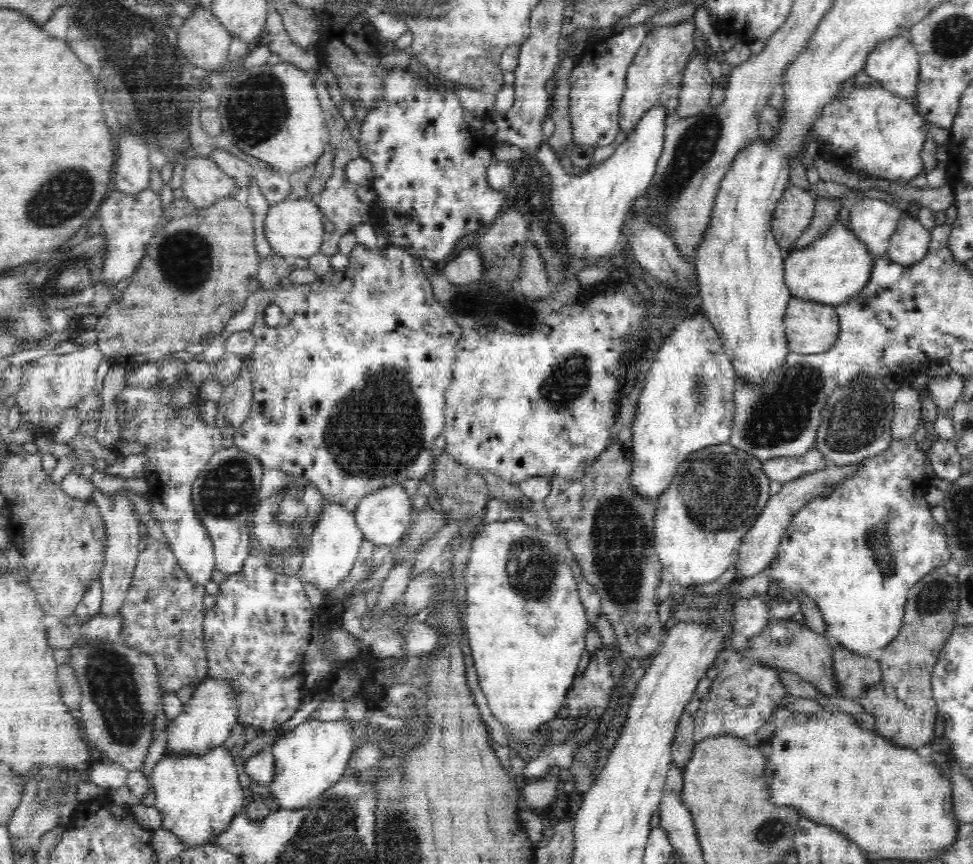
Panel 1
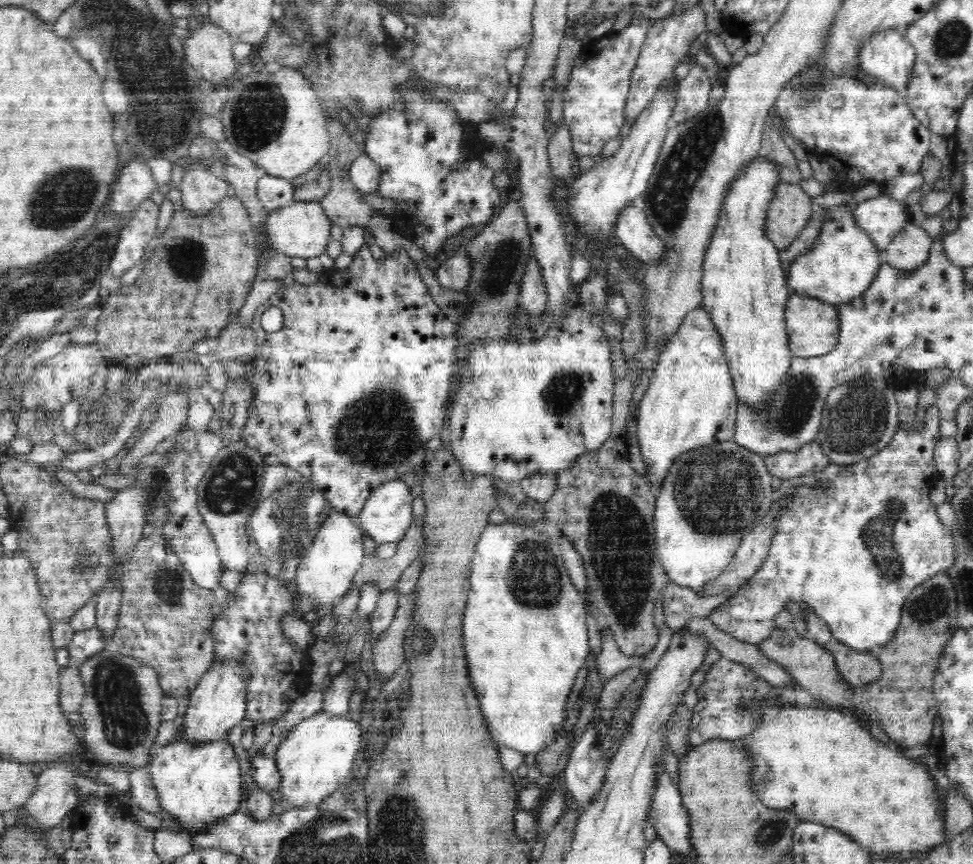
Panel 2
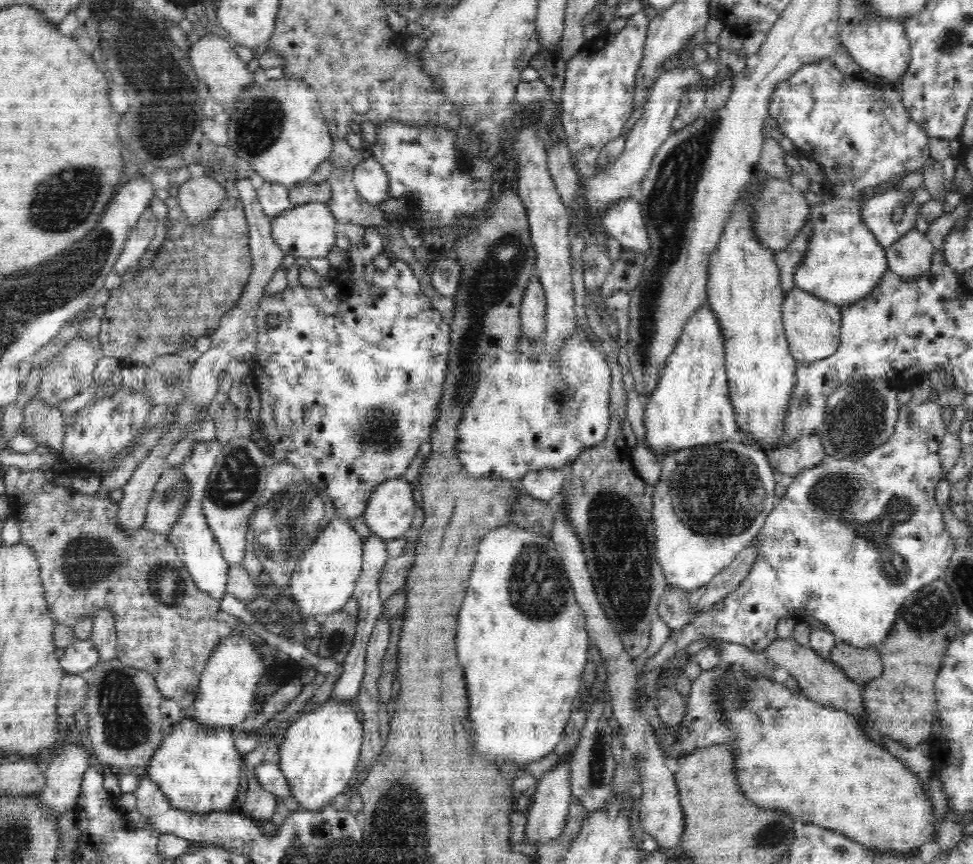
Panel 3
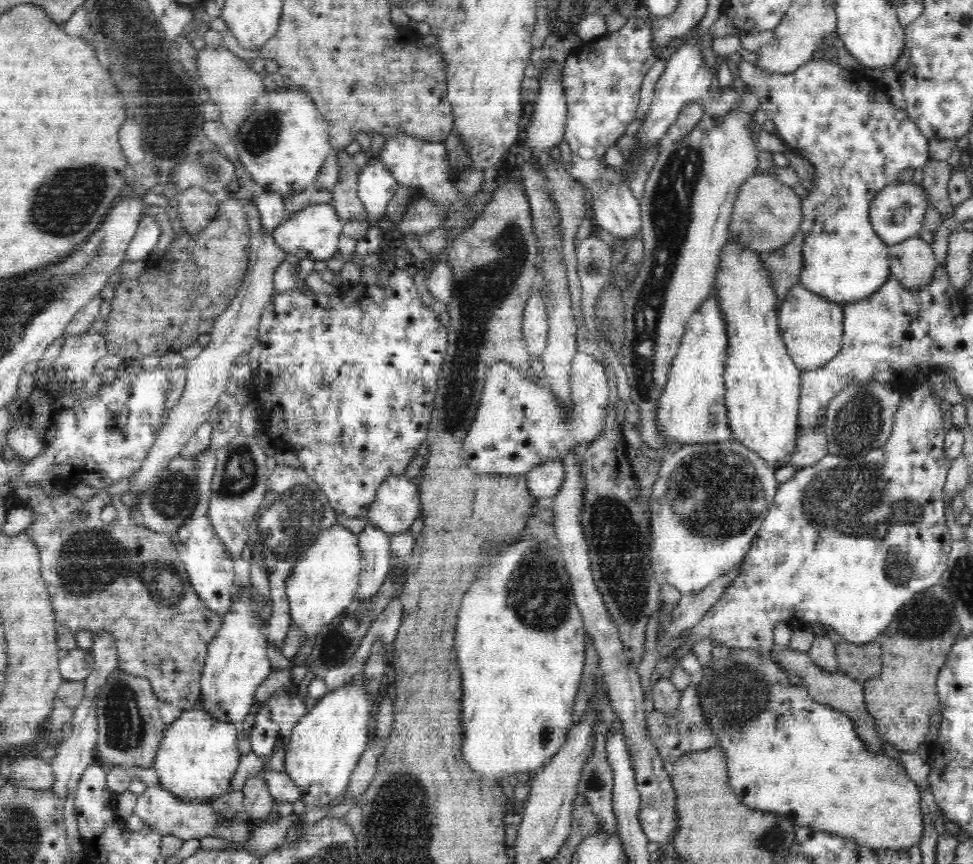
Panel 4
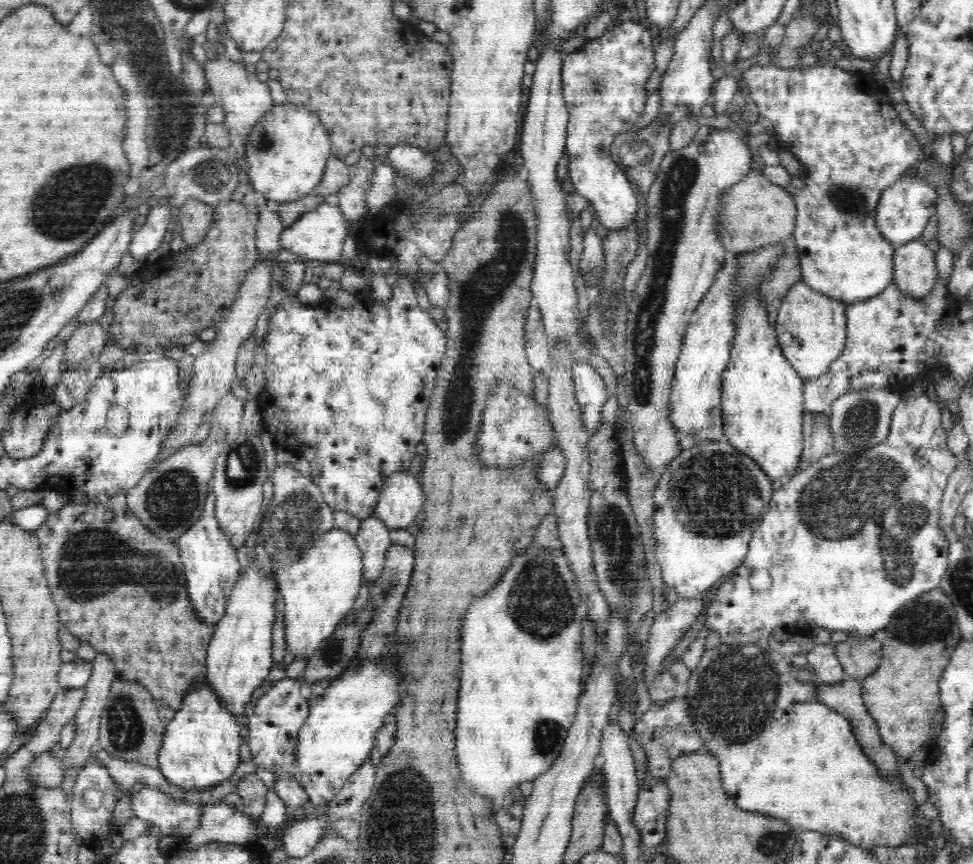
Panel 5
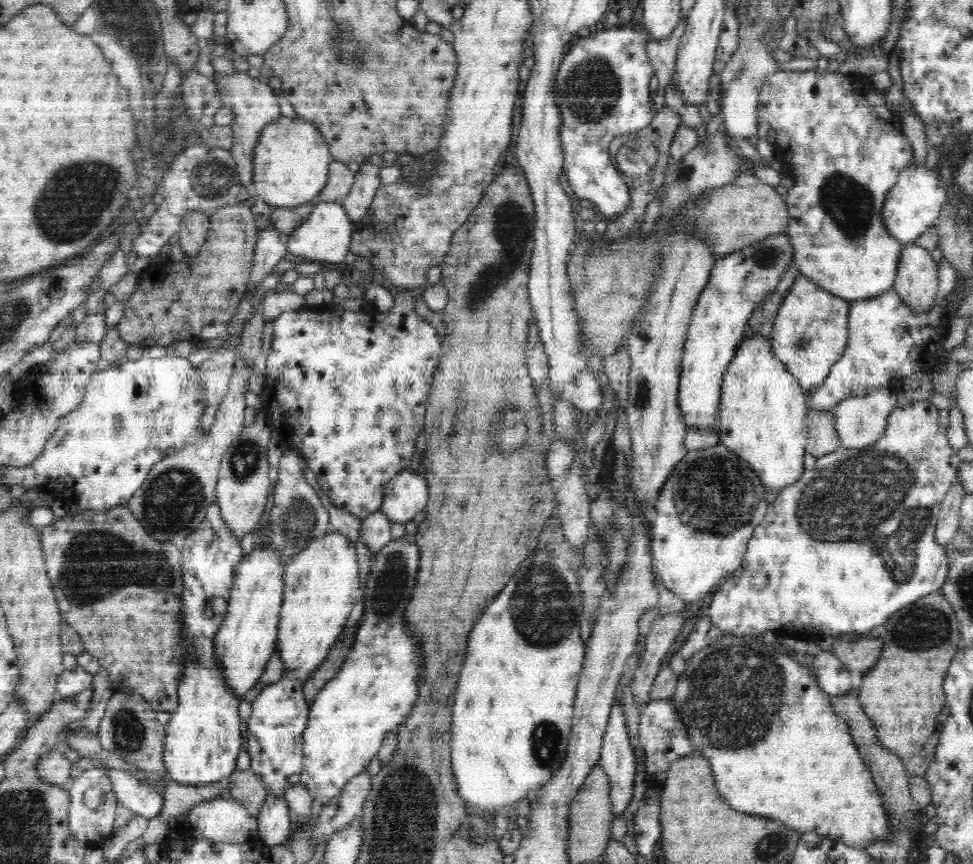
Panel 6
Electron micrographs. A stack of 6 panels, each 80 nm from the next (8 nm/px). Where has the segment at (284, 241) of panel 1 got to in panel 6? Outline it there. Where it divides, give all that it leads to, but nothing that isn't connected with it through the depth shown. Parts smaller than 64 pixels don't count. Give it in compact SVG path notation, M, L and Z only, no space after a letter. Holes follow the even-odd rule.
M319 201L304 224L287 237L288 252L313 262L344 262L346 254L351 251L353 226L354 223L350 221L342 202Z

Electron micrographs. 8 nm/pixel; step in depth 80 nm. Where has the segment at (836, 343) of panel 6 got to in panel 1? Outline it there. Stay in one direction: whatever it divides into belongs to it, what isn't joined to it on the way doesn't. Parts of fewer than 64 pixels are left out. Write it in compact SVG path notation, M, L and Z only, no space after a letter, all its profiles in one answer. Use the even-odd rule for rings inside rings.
M792 298L784 313L789 352L818 354L832 348L839 336L833 305Z

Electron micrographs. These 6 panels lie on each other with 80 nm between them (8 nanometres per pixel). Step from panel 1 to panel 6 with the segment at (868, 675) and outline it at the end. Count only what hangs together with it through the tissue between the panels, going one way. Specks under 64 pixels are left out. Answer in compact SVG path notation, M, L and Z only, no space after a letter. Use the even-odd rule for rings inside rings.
M871 635L860 636L859 640L844 642L836 640L834 648L830 651L840 663L856 677L861 677L879 662L883 652L882 640Z

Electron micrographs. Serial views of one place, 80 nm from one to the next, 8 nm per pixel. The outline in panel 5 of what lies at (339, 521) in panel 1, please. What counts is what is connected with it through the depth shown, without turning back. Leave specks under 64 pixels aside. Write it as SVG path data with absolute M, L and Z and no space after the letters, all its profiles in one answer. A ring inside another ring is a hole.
M332 528L321 534L297 562L284 565L274 573L284 601L286 649L294 659L312 659L322 642L334 634L351 612L362 584L362 568L361 550L355 537L346 530Z

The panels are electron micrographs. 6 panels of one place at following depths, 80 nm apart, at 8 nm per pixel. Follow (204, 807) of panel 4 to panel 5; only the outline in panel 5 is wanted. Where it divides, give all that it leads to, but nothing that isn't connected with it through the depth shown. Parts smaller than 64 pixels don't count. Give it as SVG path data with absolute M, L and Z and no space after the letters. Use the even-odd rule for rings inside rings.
M144 785L140 790L134 788L128 788L122 793L129 791L131 794L131 807L133 813L138 818L139 822L147 826L155 826L160 829L163 835L176 834L178 836L189 837L200 824L200 815L203 805L196 804L194 802L180 802L171 798L169 794L166 794L162 790L152 788L148 785Z

